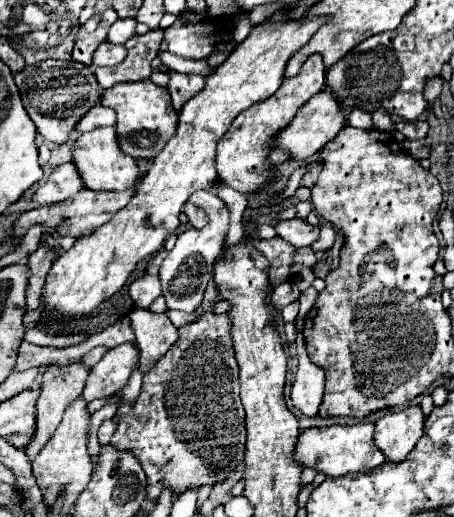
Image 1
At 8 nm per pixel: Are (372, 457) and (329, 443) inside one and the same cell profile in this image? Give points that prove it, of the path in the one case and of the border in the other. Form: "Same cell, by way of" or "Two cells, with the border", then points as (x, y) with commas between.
Same cell, by way of (349, 445)

